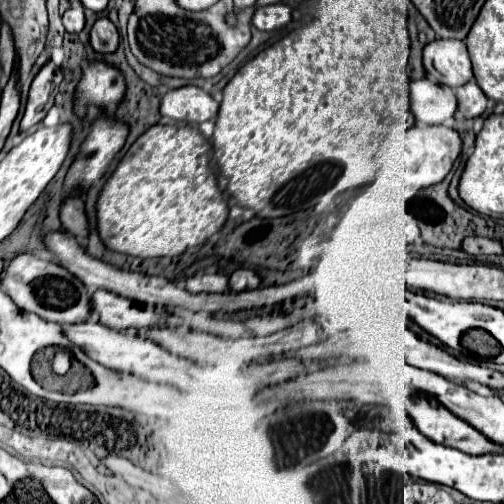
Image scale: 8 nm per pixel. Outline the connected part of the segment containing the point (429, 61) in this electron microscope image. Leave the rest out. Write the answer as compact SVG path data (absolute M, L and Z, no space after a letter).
M441 38L441 40L429 42L425 46L425 50L423 50L423 66L427 68L429 74L437 72L439 82L445 84L445 86L449 86L449 88L459 88L459 86L467 84L473 78L468 50L461 40L443 40Z

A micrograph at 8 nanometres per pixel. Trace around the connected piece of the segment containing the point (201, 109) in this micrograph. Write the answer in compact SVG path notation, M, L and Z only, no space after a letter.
M183 86L169 90L161 98L161 116L169 116L175 120L189 120L201 124L217 116L219 104L199 86Z

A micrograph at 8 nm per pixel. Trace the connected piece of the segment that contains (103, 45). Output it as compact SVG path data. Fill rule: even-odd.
M99 18L91 28L91 46L95 52L115 52L119 44L119 32L109 18Z

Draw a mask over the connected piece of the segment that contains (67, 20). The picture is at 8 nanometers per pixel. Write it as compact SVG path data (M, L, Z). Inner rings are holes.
M71 6L65 14L63 14L63 26L67 32L71 34L79 34L85 26L85 16L83 16L83 10L81 6Z

